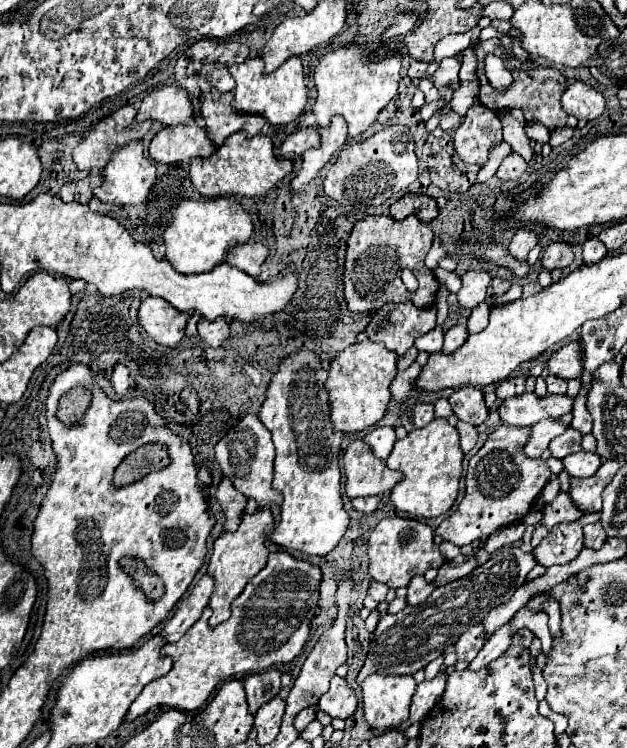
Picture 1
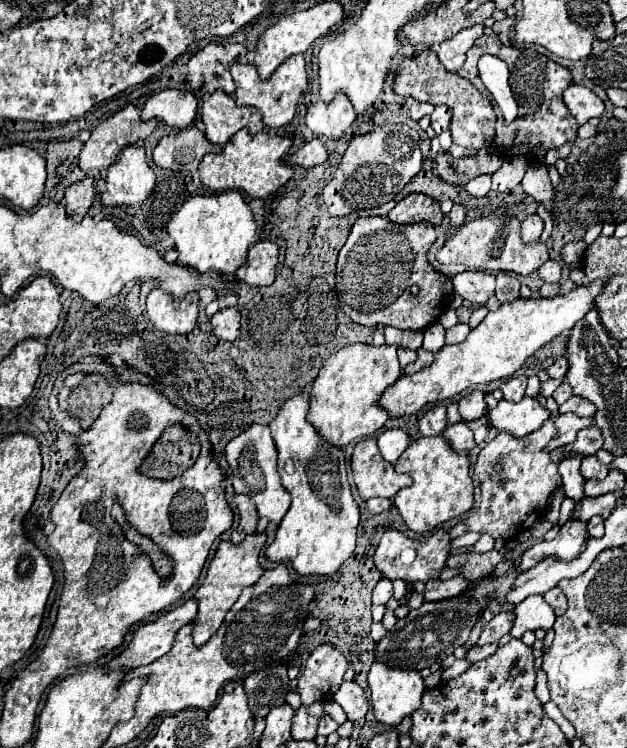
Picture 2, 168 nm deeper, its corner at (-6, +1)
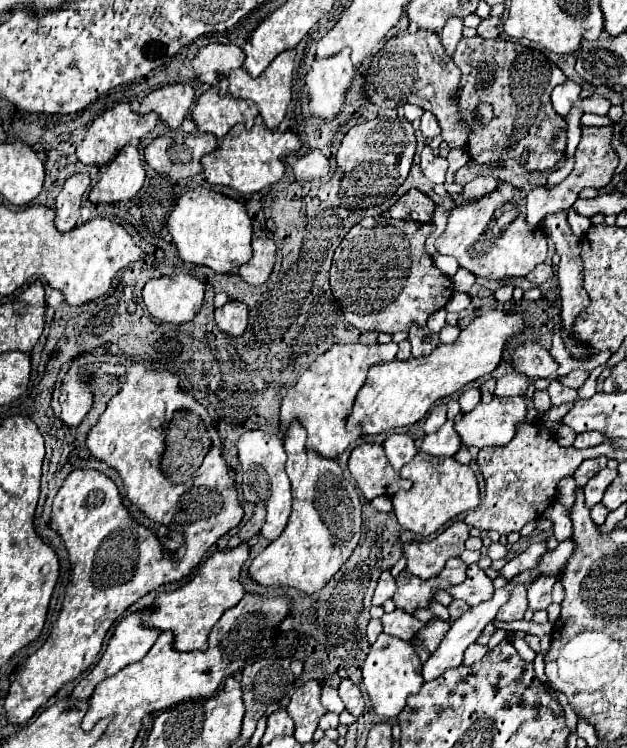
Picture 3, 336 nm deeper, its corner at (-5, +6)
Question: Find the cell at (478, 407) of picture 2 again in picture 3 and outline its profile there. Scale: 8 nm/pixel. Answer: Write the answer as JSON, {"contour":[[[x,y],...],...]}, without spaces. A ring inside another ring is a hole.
{"contour":[[[474,387],[466,389],[466,391],[460,395],[458,403],[460,403],[460,407],[462,407],[462,413],[470,413],[470,411],[480,403],[480,389],[474,389]]]}

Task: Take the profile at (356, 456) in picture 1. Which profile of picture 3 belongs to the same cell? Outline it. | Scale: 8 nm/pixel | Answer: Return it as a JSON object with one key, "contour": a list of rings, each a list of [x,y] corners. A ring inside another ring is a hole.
{"contour":[[[362,443],[354,447],[348,469],[368,501],[378,495],[392,497],[398,489],[410,489],[410,481],[402,479],[398,471],[394,471],[380,443]]]}

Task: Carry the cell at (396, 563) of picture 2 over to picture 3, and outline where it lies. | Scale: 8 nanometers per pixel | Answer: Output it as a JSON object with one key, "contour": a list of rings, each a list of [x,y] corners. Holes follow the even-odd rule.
{"contour":[[[456,521],[432,541],[406,543],[402,547],[402,555],[408,561],[406,571],[414,573],[420,579],[438,577],[448,559],[460,557],[468,537],[470,537],[470,527],[464,521]]]}

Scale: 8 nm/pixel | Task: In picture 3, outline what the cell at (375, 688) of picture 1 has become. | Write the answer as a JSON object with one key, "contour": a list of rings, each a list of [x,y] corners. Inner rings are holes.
{"contour":[[[382,633],[376,643],[370,645],[370,653],[362,665],[362,683],[370,695],[376,715],[386,719],[398,717],[406,705],[408,695],[416,695],[422,689],[422,663],[408,641]]]}

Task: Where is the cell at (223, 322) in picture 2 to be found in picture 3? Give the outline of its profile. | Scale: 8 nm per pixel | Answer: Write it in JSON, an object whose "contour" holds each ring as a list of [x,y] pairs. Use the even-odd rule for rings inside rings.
{"contour":[[[228,301],[224,307],[218,307],[214,311],[214,321],[220,331],[226,335],[242,335],[248,323],[248,309],[240,301]]]}

